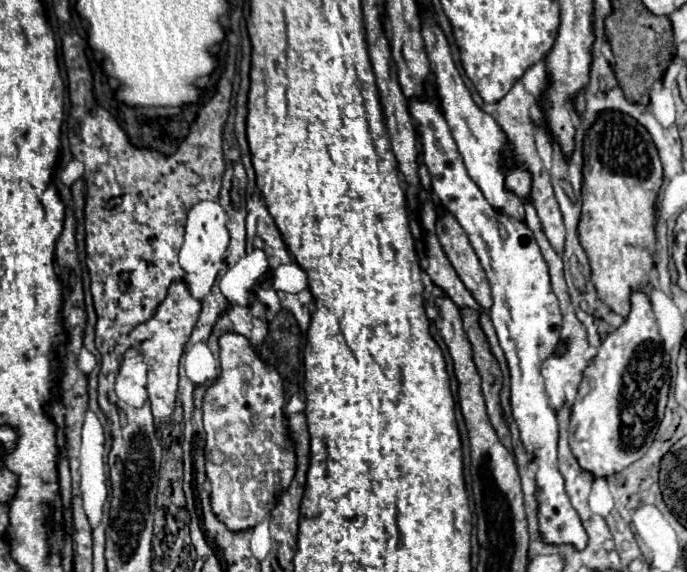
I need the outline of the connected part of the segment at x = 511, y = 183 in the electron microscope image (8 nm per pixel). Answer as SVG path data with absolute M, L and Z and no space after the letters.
M515 166L507 172L507 188L511 188L519 198L525 198L531 188L531 176L523 168Z

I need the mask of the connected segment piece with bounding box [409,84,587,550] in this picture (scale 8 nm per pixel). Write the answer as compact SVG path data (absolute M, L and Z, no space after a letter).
M427 84L427 102L411 100L409 112L413 120L419 124L421 142L423 142L423 162L429 168L433 178L433 192L443 202L443 206L453 212L457 222L467 232L471 246L475 248L493 296L493 308L489 312L499 344L505 352L509 374L511 374L511 412L519 426L521 442L527 454L537 460L537 518L539 518L539 532L545 544L561 546L569 544L575 550L583 550L587 546L587 532L569 502L565 492L565 478L557 466L557 442L559 442L559 428L557 416L551 412L543 378L541 378L541 362L547 358L555 344L559 342L559 332L563 324L563 314L559 308L559 300L551 290L549 270L541 256L541 250L533 238L533 232L527 224L519 224L509 216L497 214L485 196L481 194L479 186L469 178L463 158L457 150L457 144L447 128L443 114L439 112L433 100L433 88Z

